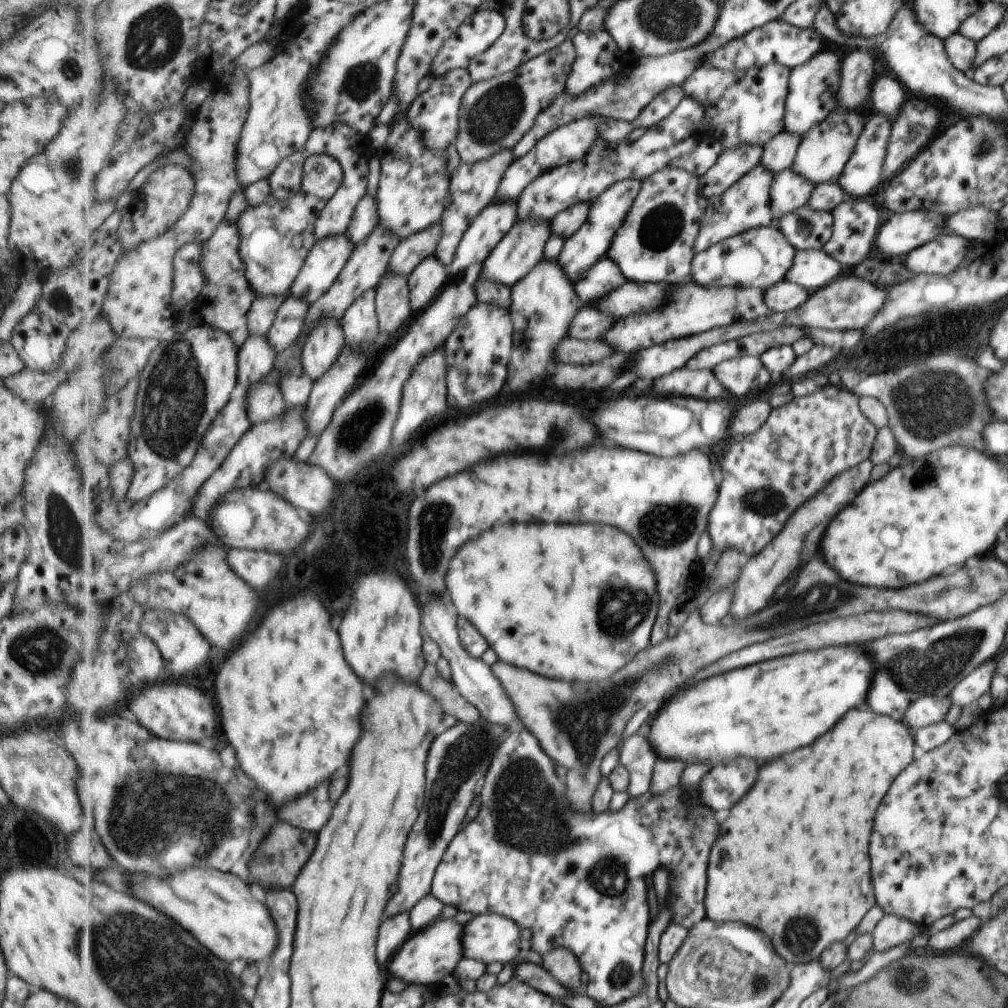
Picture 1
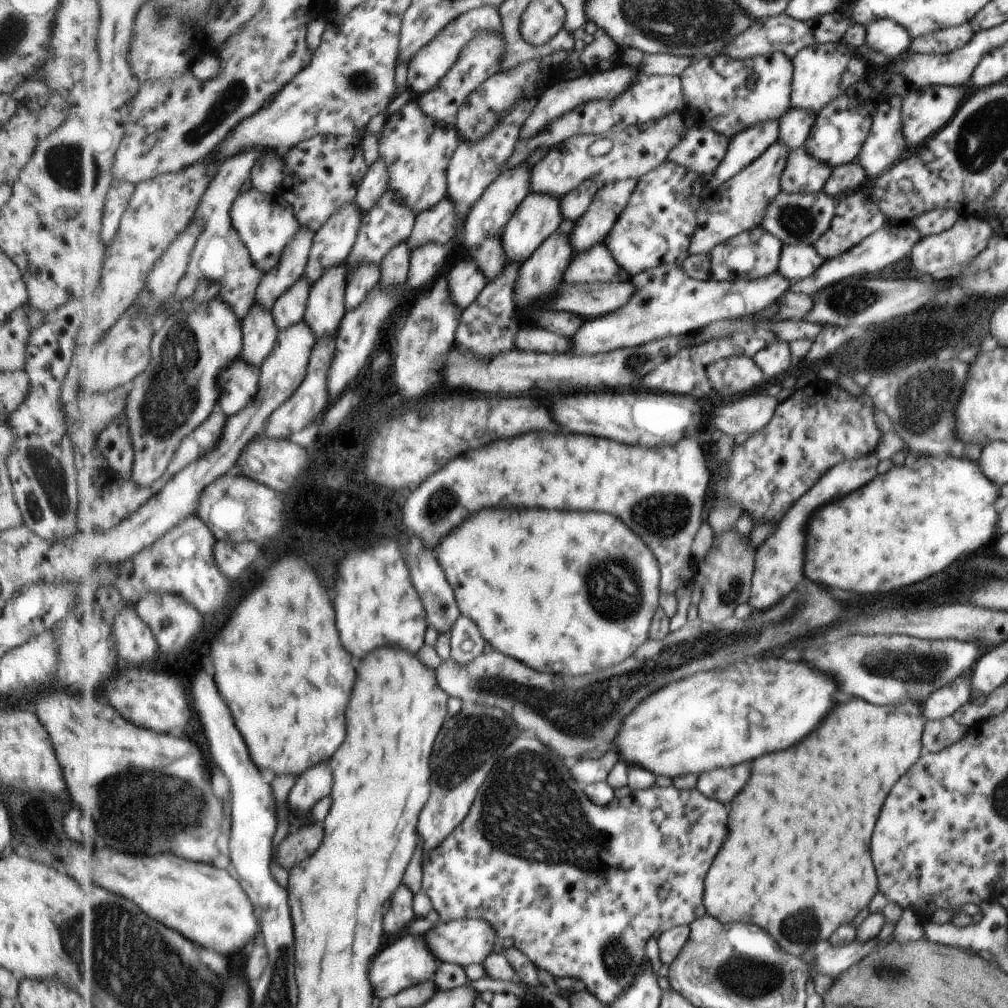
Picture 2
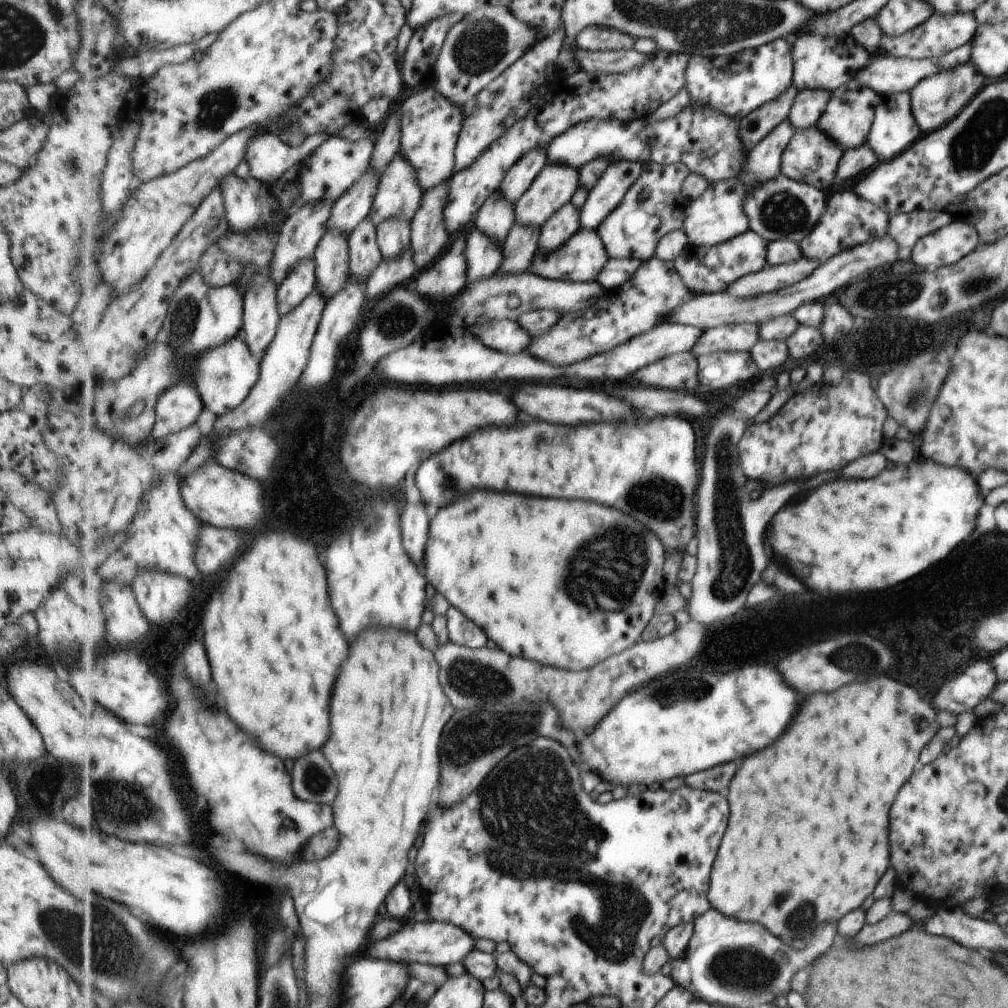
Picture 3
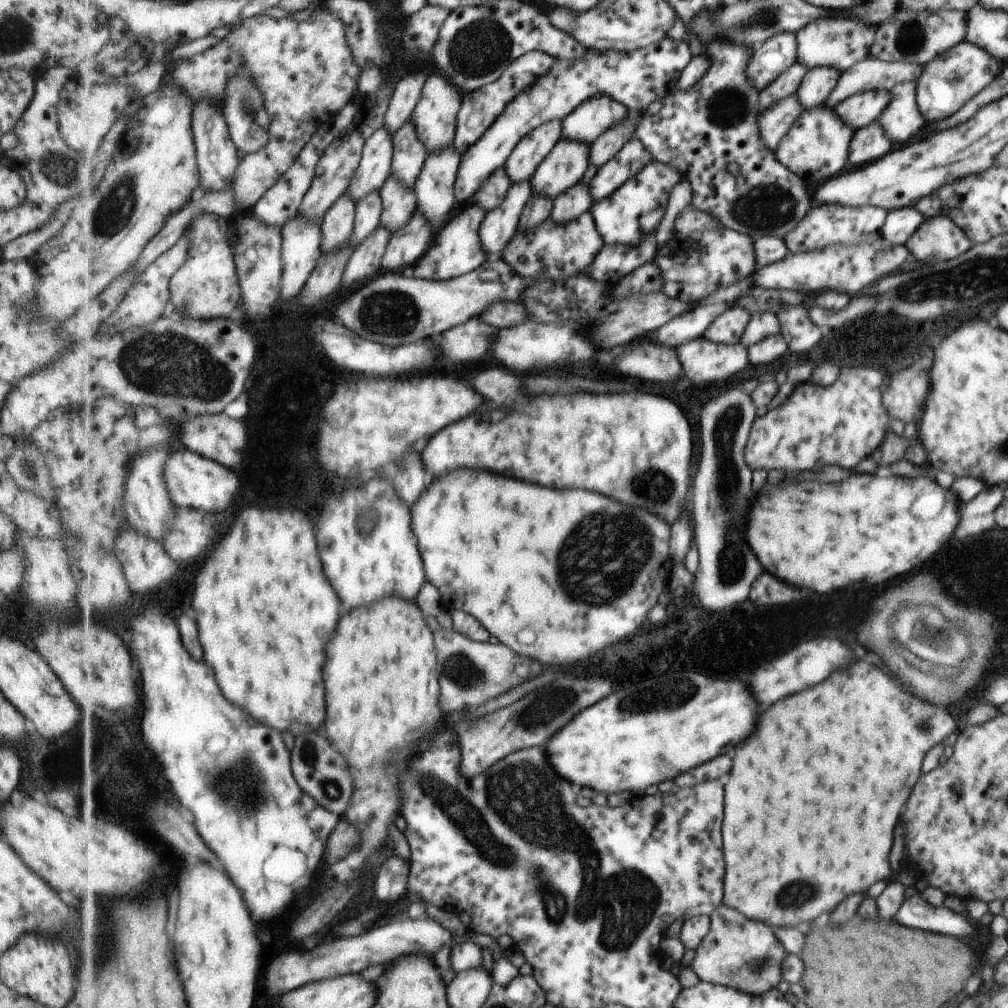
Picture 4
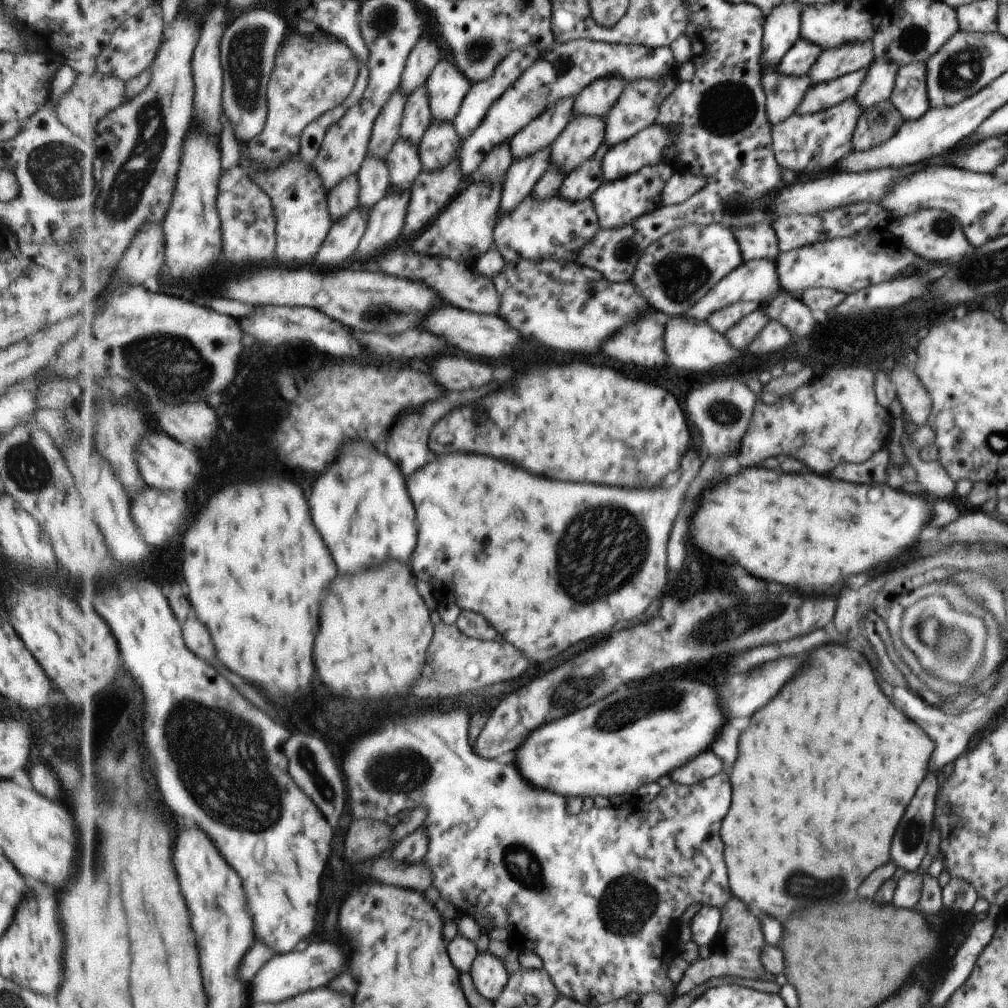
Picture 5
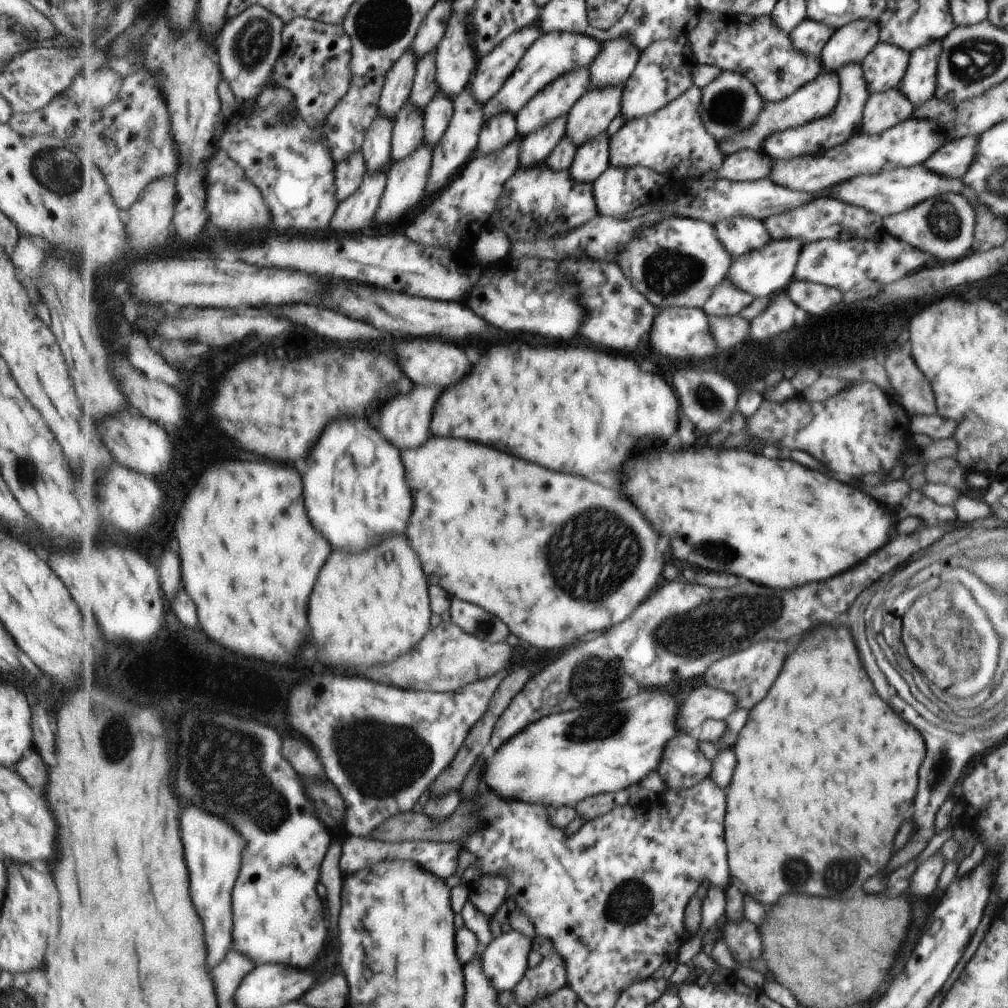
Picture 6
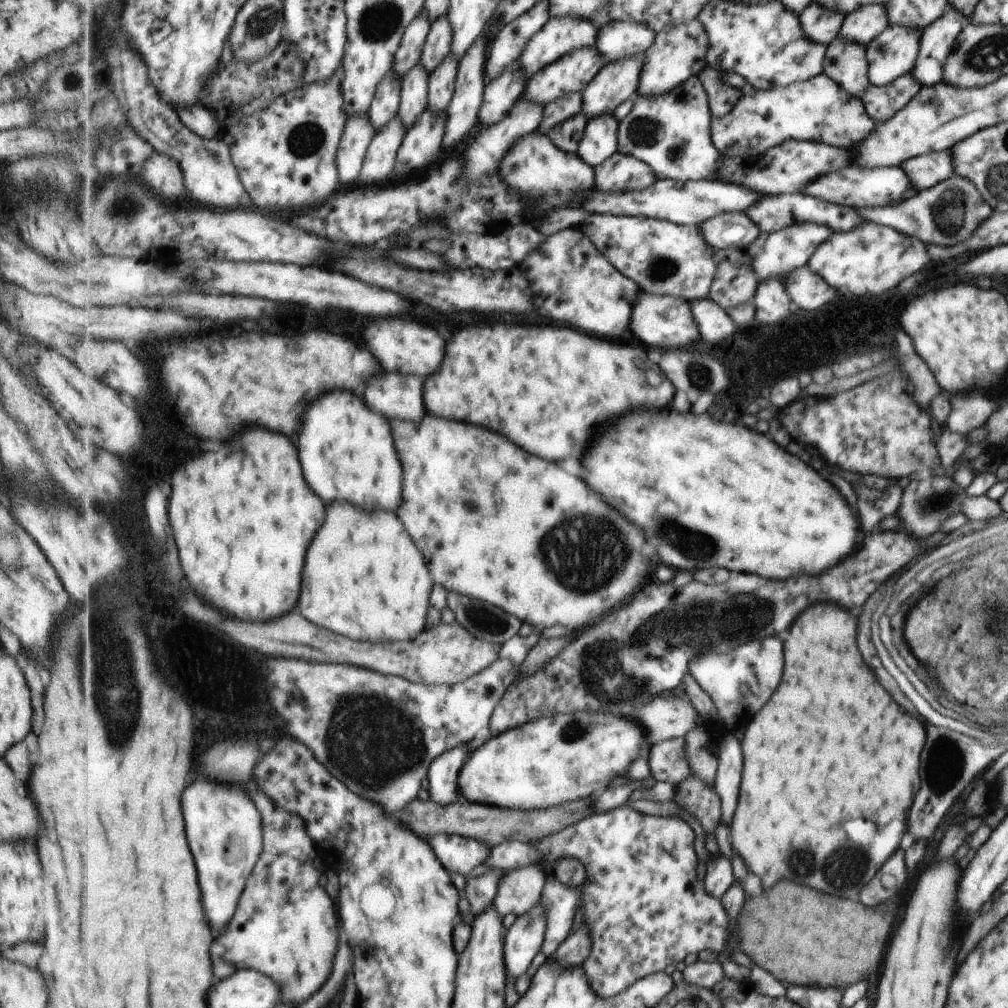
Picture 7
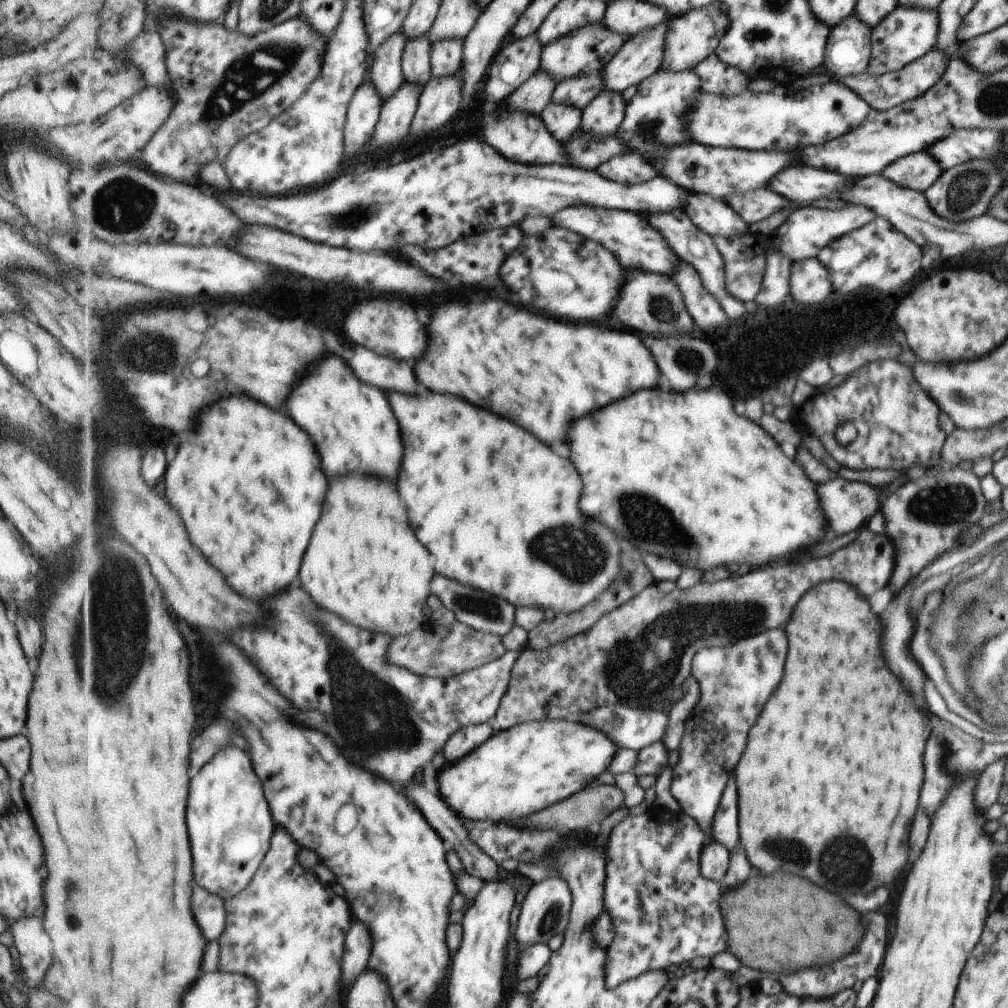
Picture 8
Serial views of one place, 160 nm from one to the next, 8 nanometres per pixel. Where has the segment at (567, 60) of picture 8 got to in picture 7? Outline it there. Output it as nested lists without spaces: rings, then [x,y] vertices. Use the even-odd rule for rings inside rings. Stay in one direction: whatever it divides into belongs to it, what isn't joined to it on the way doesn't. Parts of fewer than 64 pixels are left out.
[[[596,44],[591,47],[578,48],[573,53],[563,55],[563,58],[559,58],[558,61],[547,66],[545,70],[541,70],[539,74],[535,74],[527,86],[525,98],[535,104],[549,104],[562,96],[583,91],[605,65],[606,58],[596,47]]]

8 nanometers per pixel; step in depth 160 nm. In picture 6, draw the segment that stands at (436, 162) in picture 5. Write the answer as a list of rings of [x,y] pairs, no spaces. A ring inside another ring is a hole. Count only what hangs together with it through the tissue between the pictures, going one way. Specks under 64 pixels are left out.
[[[438,91],[424,112],[425,143],[429,143],[432,149],[440,145],[451,124],[453,115],[454,100],[443,91]]]

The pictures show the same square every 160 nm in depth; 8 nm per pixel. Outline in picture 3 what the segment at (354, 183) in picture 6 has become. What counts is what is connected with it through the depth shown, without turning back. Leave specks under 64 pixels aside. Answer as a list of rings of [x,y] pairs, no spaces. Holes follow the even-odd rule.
[[[326,229],[314,254],[316,262],[317,288],[324,294],[326,302],[334,297],[350,277],[350,246],[348,236],[339,229]]]

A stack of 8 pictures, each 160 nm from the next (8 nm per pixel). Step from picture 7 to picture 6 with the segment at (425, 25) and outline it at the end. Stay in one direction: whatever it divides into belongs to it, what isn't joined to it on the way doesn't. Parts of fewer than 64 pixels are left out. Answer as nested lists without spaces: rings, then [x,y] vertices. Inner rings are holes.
[[[406,50],[389,69],[382,90],[379,113],[396,119],[403,105],[410,100],[417,67],[418,56],[413,50]]]

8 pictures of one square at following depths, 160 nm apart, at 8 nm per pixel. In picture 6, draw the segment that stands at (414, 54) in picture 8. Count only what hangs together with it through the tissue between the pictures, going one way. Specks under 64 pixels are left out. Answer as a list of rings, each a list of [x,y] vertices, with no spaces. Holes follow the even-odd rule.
[[[407,101],[394,120],[392,134],[394,160],[398,161],[412,155],[425,142],[424,136],[424,112],[411,101]]]

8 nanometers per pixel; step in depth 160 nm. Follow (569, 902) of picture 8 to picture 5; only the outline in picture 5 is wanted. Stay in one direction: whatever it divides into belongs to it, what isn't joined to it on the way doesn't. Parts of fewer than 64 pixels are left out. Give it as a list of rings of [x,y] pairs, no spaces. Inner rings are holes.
[[[488,950],[477,955],[469,973],[475,988],[479,986],[477,992],[493,1003],[506,989],[511,976],[505,968],[505,962]]]

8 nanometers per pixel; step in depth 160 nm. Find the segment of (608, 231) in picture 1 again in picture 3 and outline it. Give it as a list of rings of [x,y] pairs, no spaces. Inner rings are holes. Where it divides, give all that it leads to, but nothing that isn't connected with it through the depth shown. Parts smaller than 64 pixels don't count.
[[[611,162],[598,184],[589,190],[581,207],[582,228],[597,230],[607,216],[621,204],[626,192],[638,181],[643,169],[644,165],[638,162]]]

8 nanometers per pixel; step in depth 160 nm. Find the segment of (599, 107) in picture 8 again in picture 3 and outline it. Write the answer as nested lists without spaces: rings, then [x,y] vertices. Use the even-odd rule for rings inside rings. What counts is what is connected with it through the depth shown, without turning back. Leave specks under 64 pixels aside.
[[[573,204],[562,206],[545,225],[542,226],[539,251],[550,253],[561,248],[579,229],[582,228],[580,210]]]

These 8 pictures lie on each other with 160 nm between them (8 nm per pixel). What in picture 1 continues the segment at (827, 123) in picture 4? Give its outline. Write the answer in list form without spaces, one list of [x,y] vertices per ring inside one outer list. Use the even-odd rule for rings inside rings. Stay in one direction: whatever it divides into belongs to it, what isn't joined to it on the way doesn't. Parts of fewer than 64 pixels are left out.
[[[791,168],[773,174],[768,192],[773,222],[805,205],[813,190],[814,184]]]

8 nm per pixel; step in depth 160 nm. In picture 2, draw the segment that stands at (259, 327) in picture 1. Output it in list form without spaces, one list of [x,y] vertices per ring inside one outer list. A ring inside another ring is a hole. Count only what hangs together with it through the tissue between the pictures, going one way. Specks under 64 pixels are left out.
[[[301,225],[283,251],[278,267],[262,278],[258,286],[257,305],[271,310],[299,279],[306,274],[316,232]]]

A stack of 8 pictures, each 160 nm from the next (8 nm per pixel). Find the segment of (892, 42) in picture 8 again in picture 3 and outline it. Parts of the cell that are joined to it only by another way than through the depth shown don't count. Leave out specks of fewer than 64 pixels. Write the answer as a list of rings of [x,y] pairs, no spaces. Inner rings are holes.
[[[853,80],[848,81],[838,89],[833,89],[827,101],[823,114],[816,122],[833,142],[837,143],[845,152],[866,142],[866,138],[873,120],[874,108],[881,97],[870,88],[859,86]]]

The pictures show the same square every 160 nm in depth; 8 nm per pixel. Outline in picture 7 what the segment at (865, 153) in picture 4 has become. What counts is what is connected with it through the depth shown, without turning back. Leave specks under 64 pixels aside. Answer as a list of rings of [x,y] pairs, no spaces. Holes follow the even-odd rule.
[[[905,73],[883,86],[869,83],[860,101],[867,116],[873,122],[881,122],[893,117],[909,100],[917,96],[921,88],[922,84],[911,73]]]

